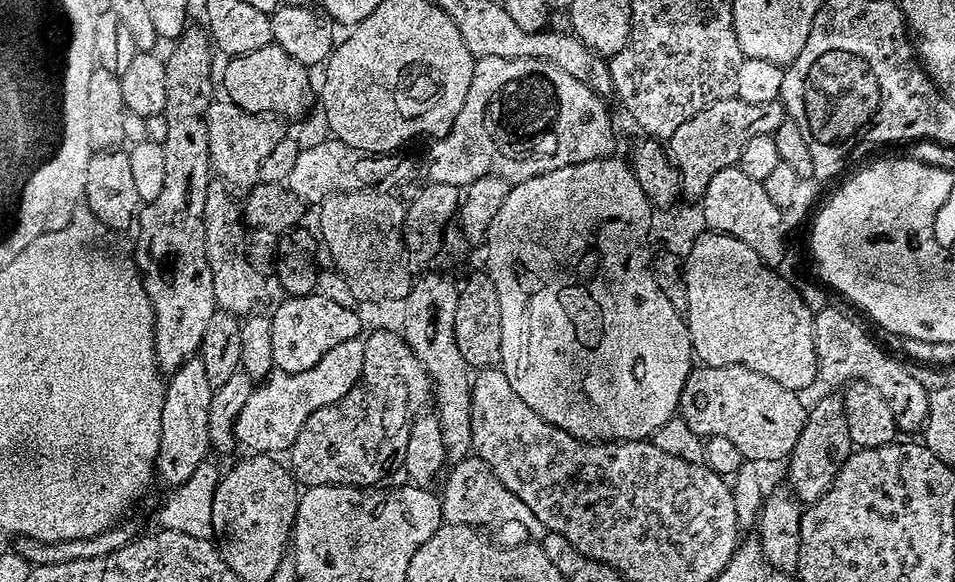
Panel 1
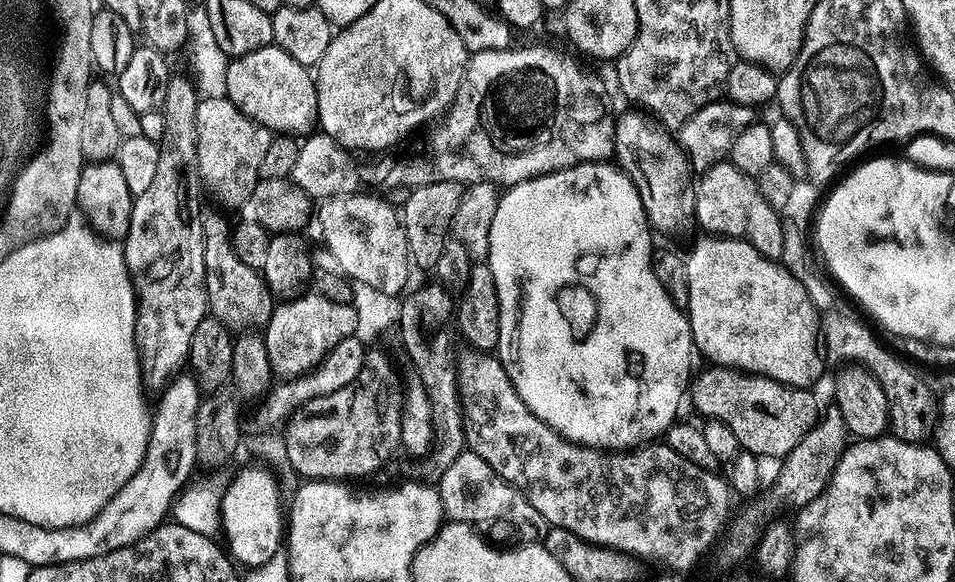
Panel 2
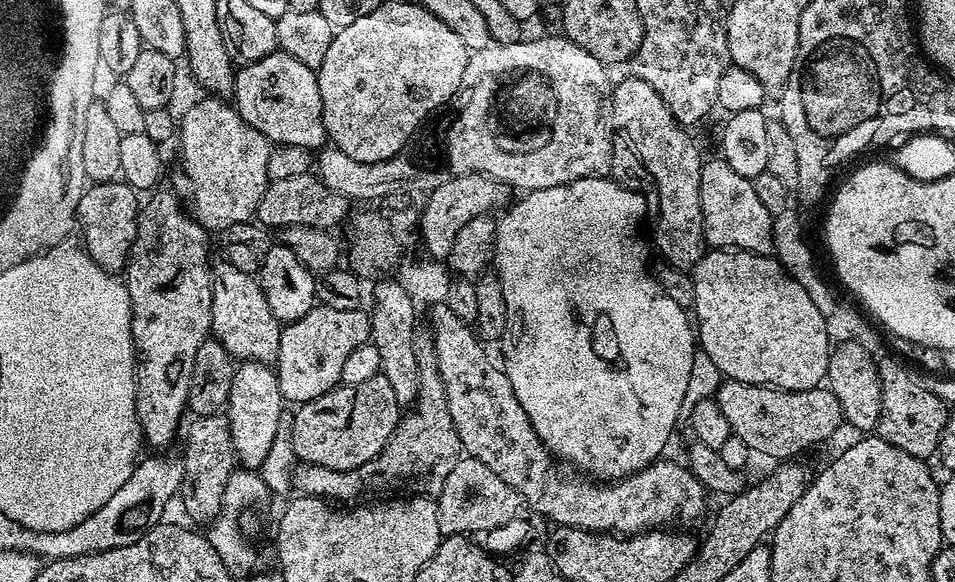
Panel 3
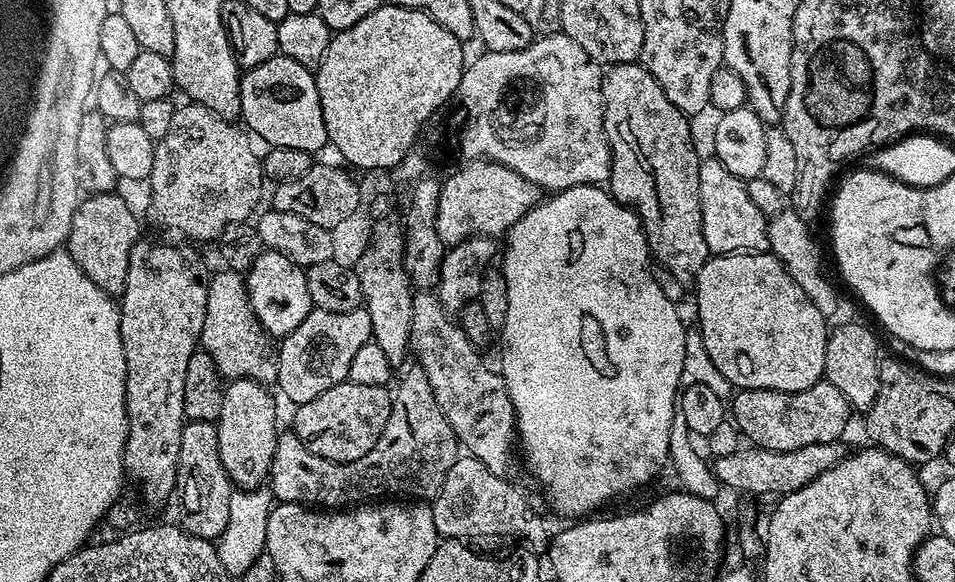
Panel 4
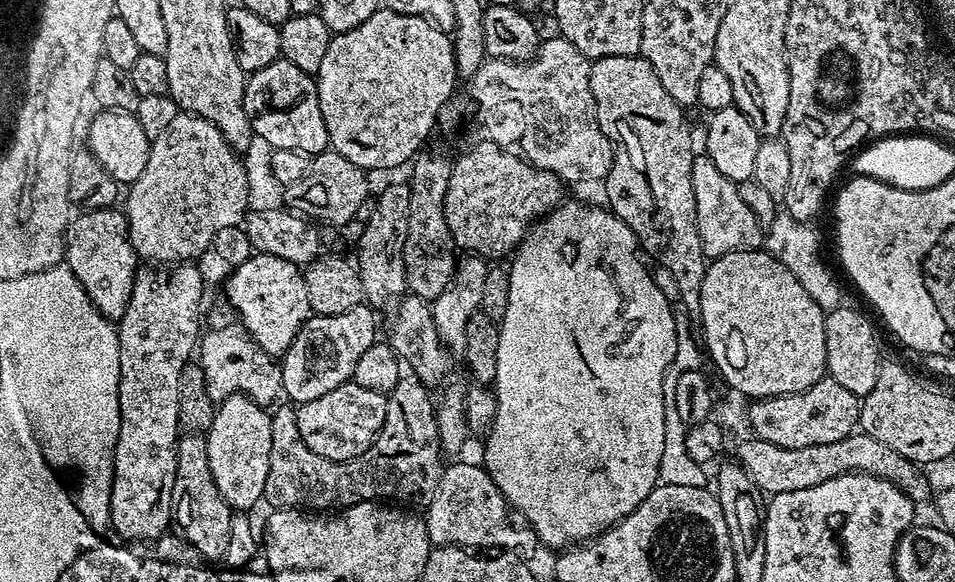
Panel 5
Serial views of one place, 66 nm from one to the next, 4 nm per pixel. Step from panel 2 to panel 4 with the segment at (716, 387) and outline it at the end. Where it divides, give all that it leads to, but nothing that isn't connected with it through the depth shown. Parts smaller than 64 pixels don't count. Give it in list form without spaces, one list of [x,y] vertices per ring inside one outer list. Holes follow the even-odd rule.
[[[821,382],[810,386],[806,390],[797,392],[779,392],[778,390],[766,390],[765,388],[741,388],[735,393],[732,404],[730,400],[730,416],[734,421],[739,435],[744,436],[749,445],[775,452],[786,450],[799,450],[802,446],[814,446],[814,442],[834,442],[843,437],[843,432],[848,428],[848,419],[854,415],[851,404],[846,402],[842,390],[838,386]]]

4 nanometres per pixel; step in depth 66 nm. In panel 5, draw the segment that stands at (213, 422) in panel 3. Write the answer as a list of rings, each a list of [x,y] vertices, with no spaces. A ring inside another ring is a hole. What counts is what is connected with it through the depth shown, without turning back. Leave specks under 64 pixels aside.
[[[184,434],[176,444],[176,477],[172,495],[172,524],[180,539],[188,543],[205,561],[223,561],[230,547],[234,510],[218,492],[210,472],[208,442],[200,434]]]

